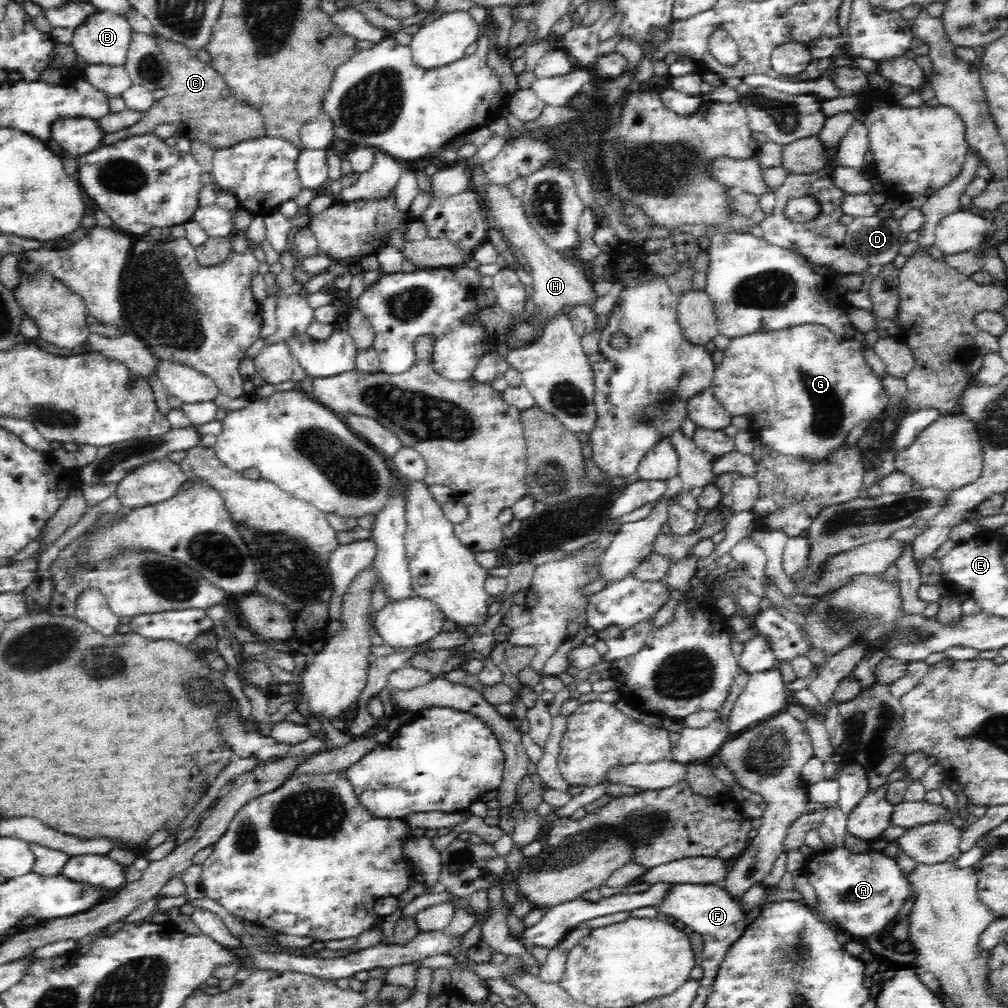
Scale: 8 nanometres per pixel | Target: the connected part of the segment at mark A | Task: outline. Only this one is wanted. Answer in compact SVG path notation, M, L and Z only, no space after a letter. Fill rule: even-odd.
M834 848L830 854L814 856L806 864L804 874L814 884L820 898L816 917L820 921L834 922L858 938L868 938L893 925L898 910L910 896L910 880L906 879L896 859L875 850L858 854L846 848Z

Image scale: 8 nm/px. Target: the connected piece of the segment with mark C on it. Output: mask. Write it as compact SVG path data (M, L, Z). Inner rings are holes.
M156 32L153 36L172 74L170 84L165 88L164 96L156 100L144 113L142 120L130 128L108 132L102 140L102 146L115 144L116 141L125 140L130 136L153 134L156 126L162 123L172 123L178 129L178 135L187 137L190 141L198 140L214 151L246 140L266 137L266 121L262 113L249 104L236 100L217 71L196 57L196 49L188 48L180 42L166 40Z

